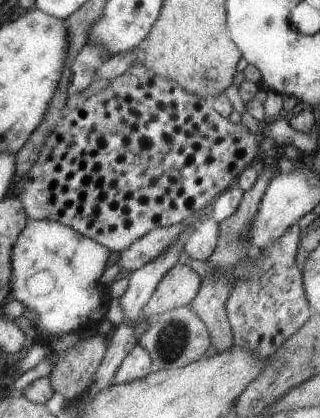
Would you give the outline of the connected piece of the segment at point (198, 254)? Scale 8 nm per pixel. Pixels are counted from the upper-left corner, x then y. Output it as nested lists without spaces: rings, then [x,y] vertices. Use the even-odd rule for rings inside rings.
[[[211,216],[205,219],[201,218],[193,235],[188,242],[185,242],[185,253],[197,261],[208,260],[217,247],[218,237],[218,223]]]

